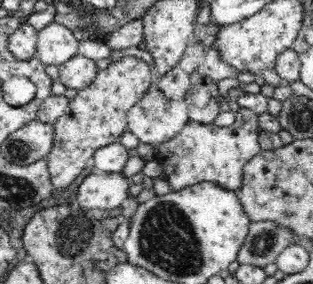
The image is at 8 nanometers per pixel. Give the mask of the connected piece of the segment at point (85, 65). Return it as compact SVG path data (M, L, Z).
M79 53L75 54L69 61L58 65L60 82L67 89L86 89L95 81L100 70L96 62Z

